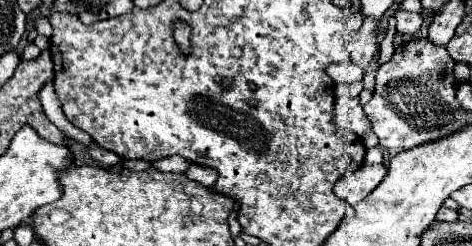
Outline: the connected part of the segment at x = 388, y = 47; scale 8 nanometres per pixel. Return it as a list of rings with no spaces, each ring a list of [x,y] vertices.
[[[387,26],[385,38],[383,38],[383,42],[379,44],[379,64],[387,62],[387,60],[393,56],[393,38],[395,38],[395,28]]]

